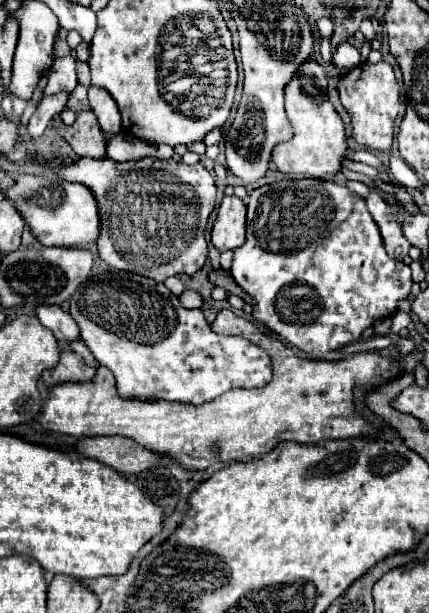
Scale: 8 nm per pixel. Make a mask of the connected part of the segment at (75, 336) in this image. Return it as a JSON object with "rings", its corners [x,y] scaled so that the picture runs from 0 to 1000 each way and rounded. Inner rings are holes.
{"rings":[[[117,498],[117,501],[89,501],[89,520],[103,533],[112,533],[131,556],[149,566],[163,566],[168,556],[182,556],[186,553],[186,543],[182,543],[182,530],[172,527],[172,520],[163,517],[163,511],[145,507],[140,501],[131,498]]]}

